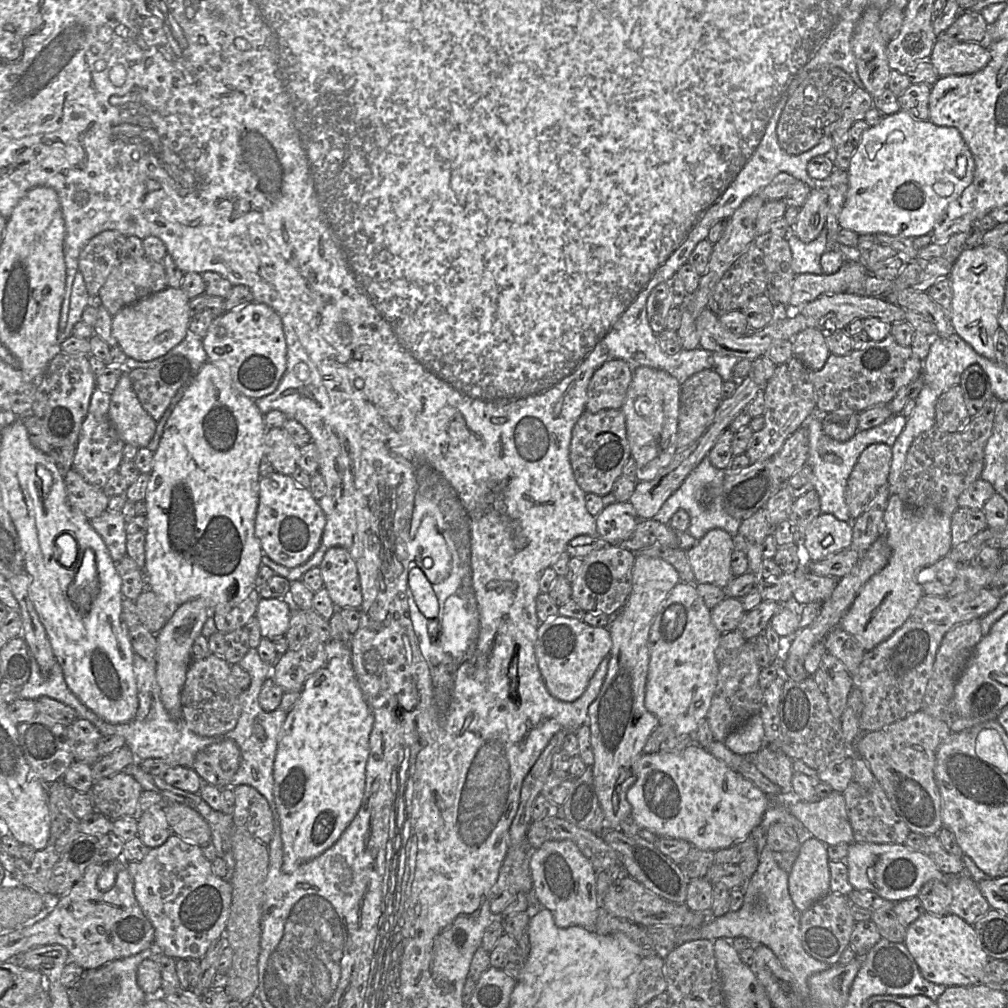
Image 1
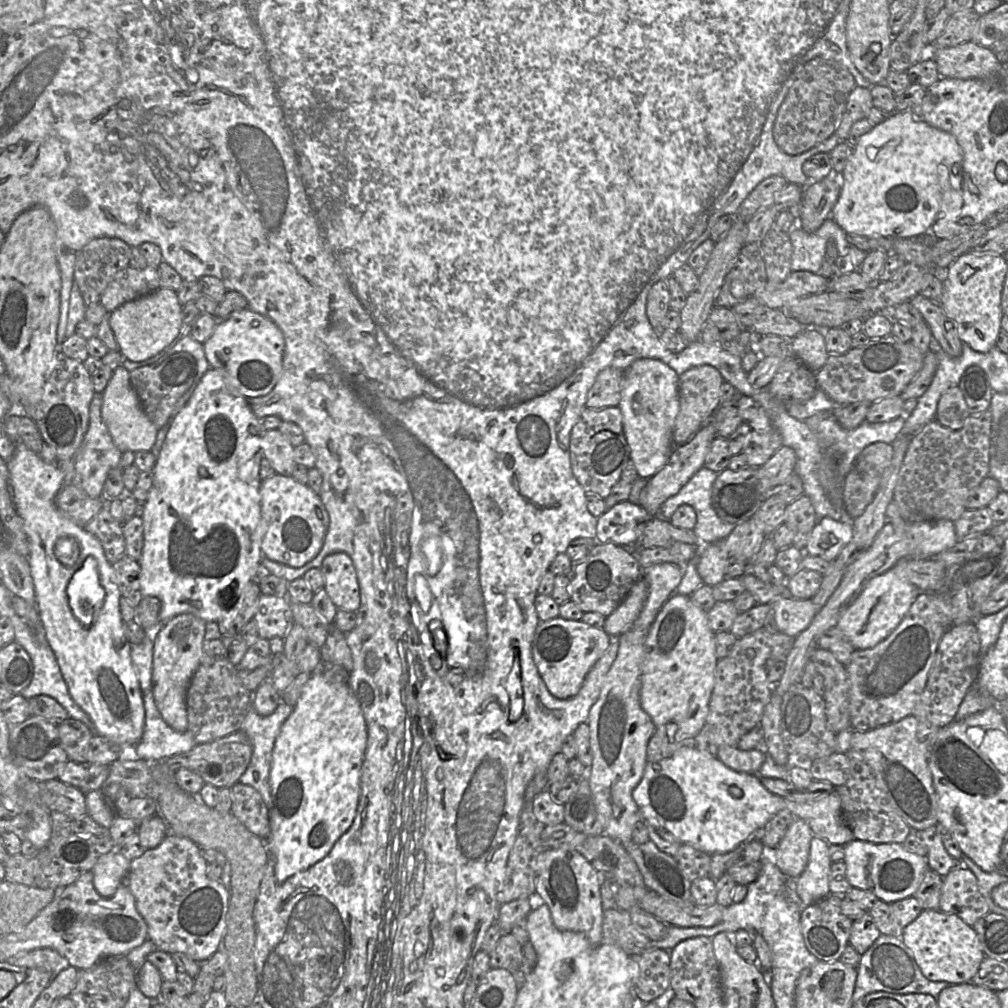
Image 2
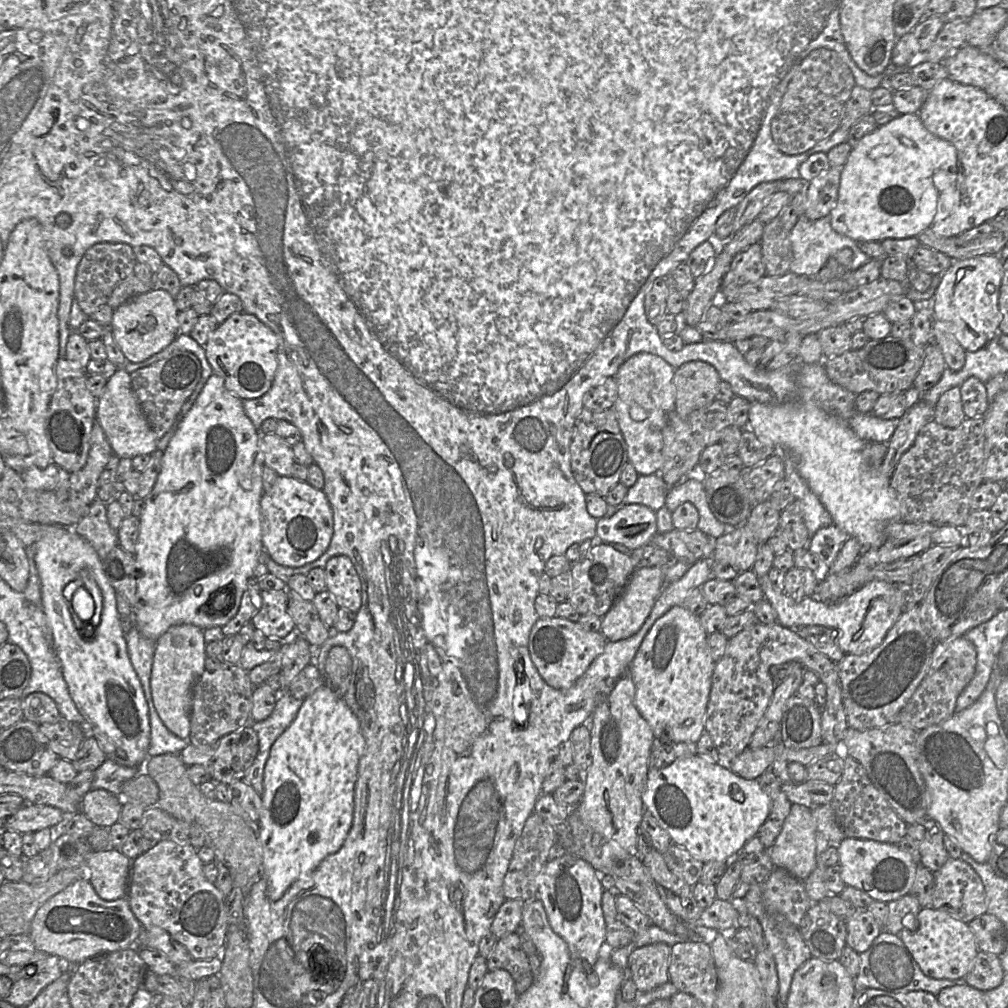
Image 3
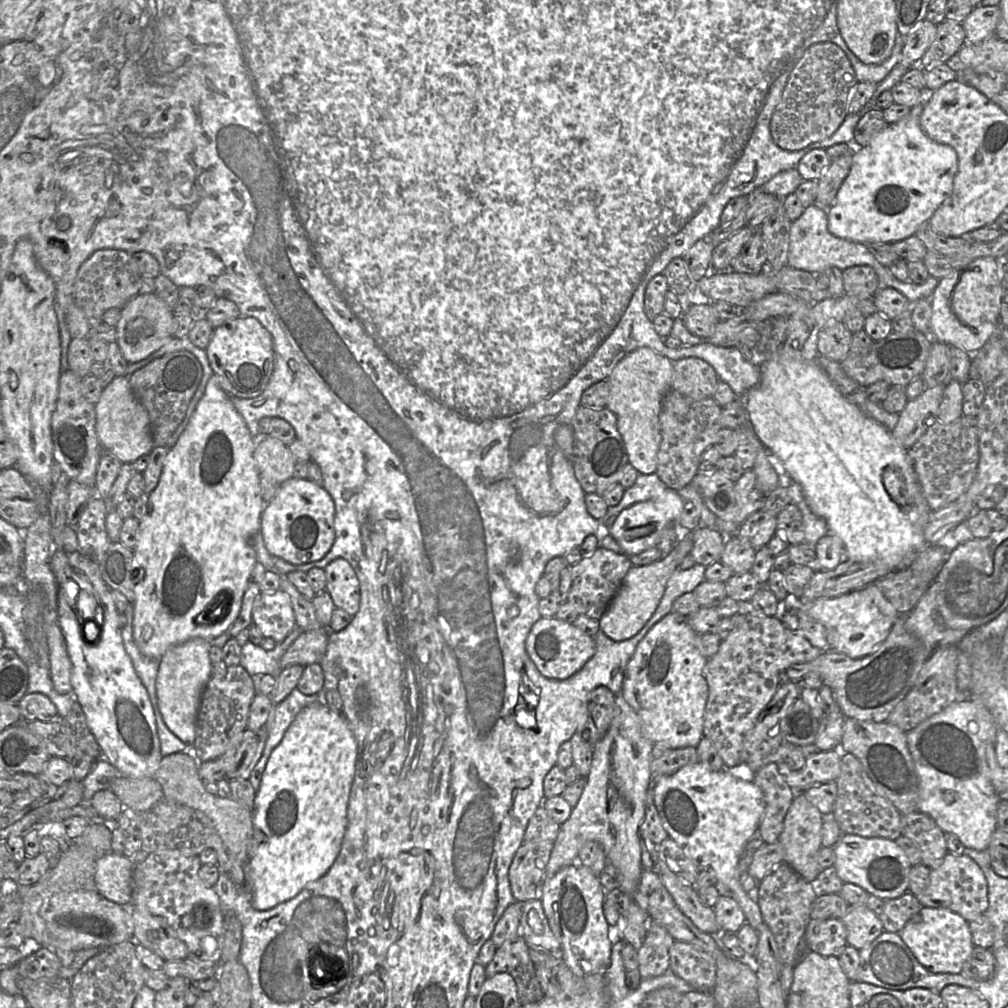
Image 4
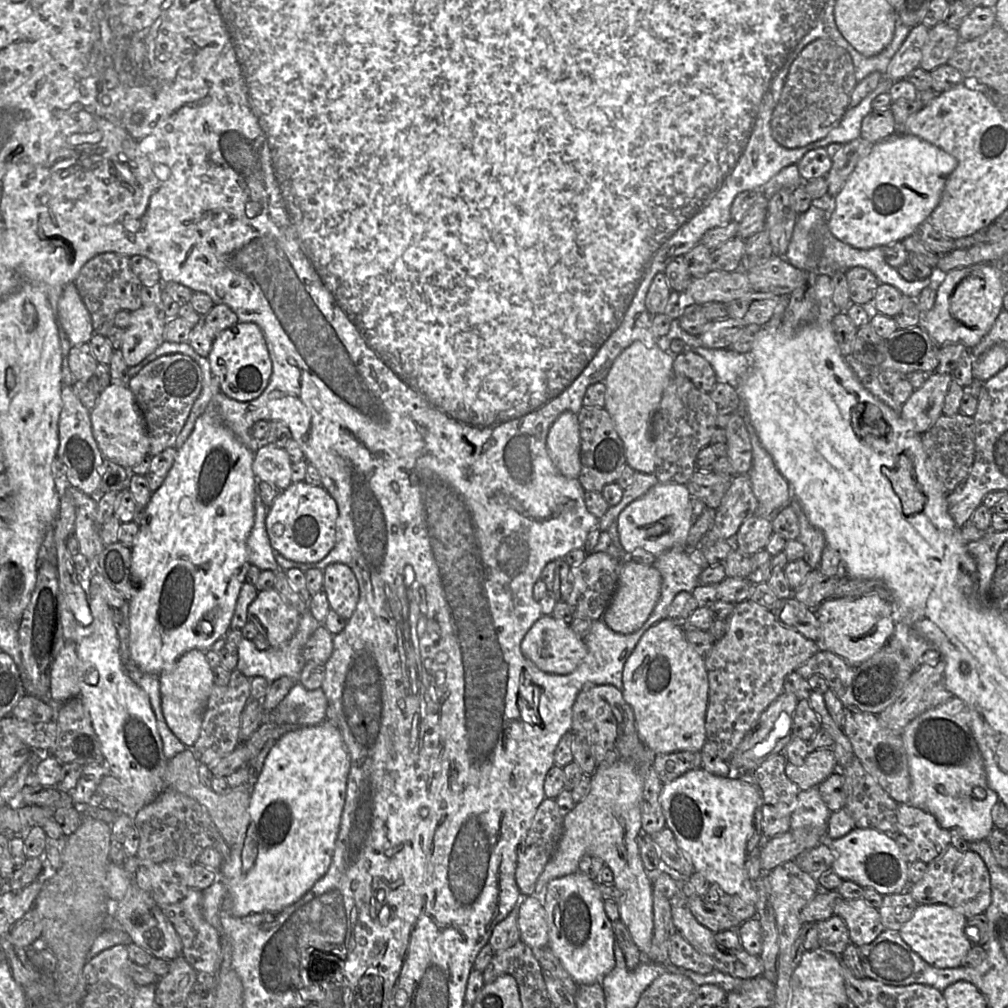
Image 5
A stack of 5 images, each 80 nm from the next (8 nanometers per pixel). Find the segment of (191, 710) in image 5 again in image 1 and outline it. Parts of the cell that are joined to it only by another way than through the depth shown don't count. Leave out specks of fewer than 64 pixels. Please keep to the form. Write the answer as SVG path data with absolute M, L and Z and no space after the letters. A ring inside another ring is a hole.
M192 599L178 606L164 627L158 633L153 633L157 639L155 676L160 687L161 701L175 719L181 718L181 690L192 661L191 648L210 616L211 608L205 599Z

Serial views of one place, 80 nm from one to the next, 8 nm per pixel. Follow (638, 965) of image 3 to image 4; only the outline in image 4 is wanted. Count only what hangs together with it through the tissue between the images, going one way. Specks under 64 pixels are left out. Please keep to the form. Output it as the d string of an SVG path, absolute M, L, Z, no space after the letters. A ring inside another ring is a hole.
M650 920L649 930L637 960L642 979L663 975L670 967L669 950L675 940L665 928Z

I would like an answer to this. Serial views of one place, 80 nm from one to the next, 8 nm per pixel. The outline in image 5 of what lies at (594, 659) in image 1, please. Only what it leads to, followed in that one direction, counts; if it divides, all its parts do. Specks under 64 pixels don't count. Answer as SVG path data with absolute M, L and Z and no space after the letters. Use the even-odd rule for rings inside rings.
M542 615L524 637L521 651L541 671L554 675L568 675L585 658L587 647L584 640L577 636L568 624L553 618L551 615Z

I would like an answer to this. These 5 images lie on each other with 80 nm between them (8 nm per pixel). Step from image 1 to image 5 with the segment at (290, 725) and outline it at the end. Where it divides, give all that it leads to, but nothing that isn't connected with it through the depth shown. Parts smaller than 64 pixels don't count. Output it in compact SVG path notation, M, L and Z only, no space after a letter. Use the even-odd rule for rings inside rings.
M329 720L316 726L299 727L285 733L272 747L267 755L262 771L256 784L252 787L249 802L250 822L243 840L230 847L230 858L221 863L220 874L231 901L230 913L236 917L244 917L255 913L279 912L300 900L328 871L334 854L336 840L340 829L340 820L343 812L348 777L350 773L350 752L339 728Z

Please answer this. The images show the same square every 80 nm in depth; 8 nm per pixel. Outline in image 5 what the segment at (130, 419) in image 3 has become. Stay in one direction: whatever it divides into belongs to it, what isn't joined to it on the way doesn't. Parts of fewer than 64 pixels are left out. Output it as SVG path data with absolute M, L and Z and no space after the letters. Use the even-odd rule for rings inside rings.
M111 383L108 387L106 387L98 395L96 405L90 411L90 419L93 436L104 458L109 459L127 469L131 469L143 458L148 456L149 438L145 419L128 385Z

